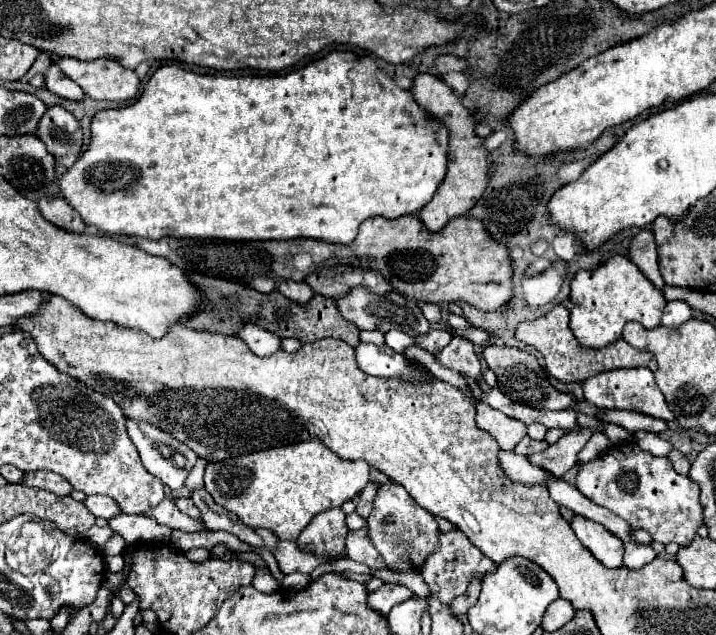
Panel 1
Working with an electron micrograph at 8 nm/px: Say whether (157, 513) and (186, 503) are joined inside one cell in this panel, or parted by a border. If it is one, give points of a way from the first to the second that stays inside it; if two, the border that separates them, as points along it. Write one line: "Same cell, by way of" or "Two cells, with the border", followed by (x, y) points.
Two cells, with the border (175, 498), (176, 508), (178, 508), (178, 510), (182, 512), (182, 514), (186, 514), (186, 516), (191, 516), (192, 518), (200, 517)

